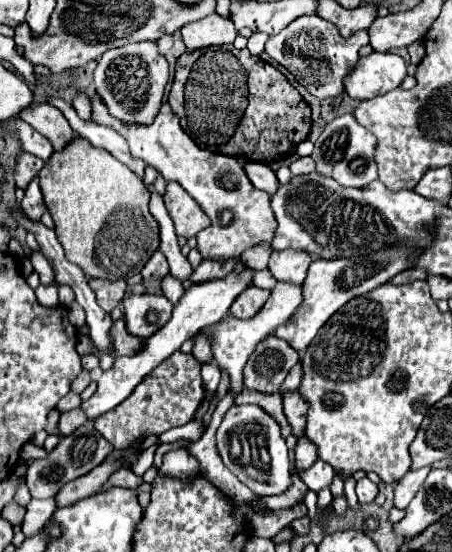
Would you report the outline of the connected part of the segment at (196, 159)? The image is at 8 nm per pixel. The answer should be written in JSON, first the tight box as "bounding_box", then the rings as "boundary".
{"bounding_box":[91,95,277,259],"boundary":[[[97,95],[91,97],[91,103],[95,123],[111,125],[117,133],[121,133],[129,141],[133,157],[139,157],[147,165],[155,167],[165,177],[165,181],[177,181],[207,213],[211,225],[197,233],[197,249],[203,259],[237,259],[245,249],[273,241],[277,221],[271,209],[271,195],[251,185],[243,165],[235,157],[199,149],[195,141],[181,129],[179,117],[171,111],[159,113],[151,125],[123,125],[107,113],[107,107]]]}

